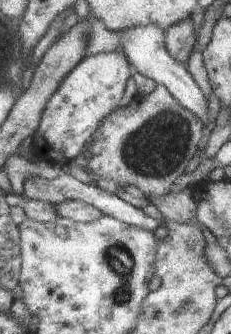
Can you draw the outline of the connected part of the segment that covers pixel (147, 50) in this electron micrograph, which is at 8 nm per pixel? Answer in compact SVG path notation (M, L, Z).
M98 20L90 23L86 31L88 36L84 57L93 56L98 53L107 53L117 49L122 51L133 71L153 80L156 84L167 89L169 95L186 110L189 110L201 126L211 122L209 120L208 100L199 90L193 78L187 73L185 66L177 63L168 53L164 44L164 30L157 24L146 25L145 27L132 27L129 30L110 32Z

